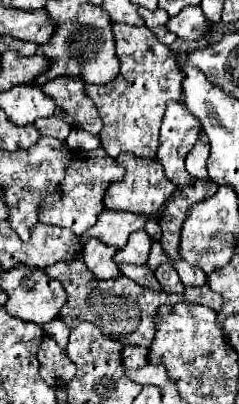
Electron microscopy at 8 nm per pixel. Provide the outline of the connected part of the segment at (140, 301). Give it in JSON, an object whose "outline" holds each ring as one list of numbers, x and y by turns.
{"outline":[[77,257,75,261,69,263,55,263,51,267,45,269,45,275,49,275,51,279,61,281,63,289,67,291,69,303,61,309,59,319,73,329,75,327,75,319,77,321,91,321,93,325,97,325,103,333,119,333,117,341,121,341,123,345,141,345,141,347,149,347,155,335,155,323,153,317,157,313,157,307,163,303,171,303,177,297,181,297,181,301,187,303,201,303,207,305,215,311,221,309,221,295,213,293,211,287,203,285,203,287,187,287,185,299,183,295,165,295,163,291,153,291,147,287,141,287,137,283,133,283,131,279,125,279,125,275,111,279,111,281,99,281,93,279,93,273,85,267,85,263,81,261,81,257]]}

